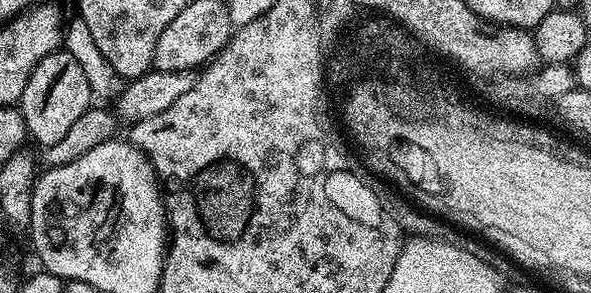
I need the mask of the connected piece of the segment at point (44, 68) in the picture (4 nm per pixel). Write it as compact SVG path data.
M57 49L34 65L34 73L30 73L30 81L26 81L18 106L28 126L29 136L45 148L59 141L93 103L94 96L86 81L86 73L82 73L82 65L78 65L68 51Z

